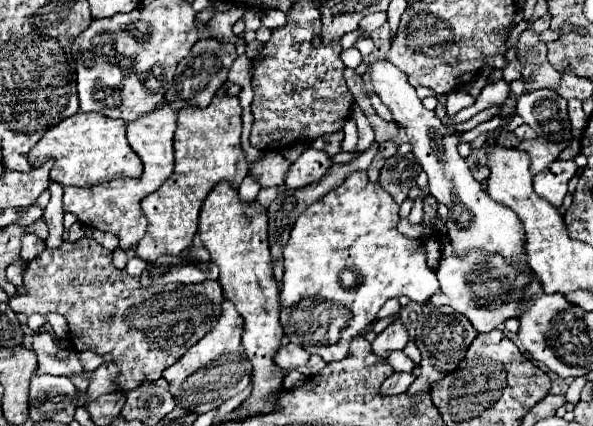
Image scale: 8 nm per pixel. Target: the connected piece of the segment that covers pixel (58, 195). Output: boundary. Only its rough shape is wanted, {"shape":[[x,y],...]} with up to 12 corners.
{"shape":[[51,182],[43,220],[49,226],[47,248],[63,244],[63,186]]}

